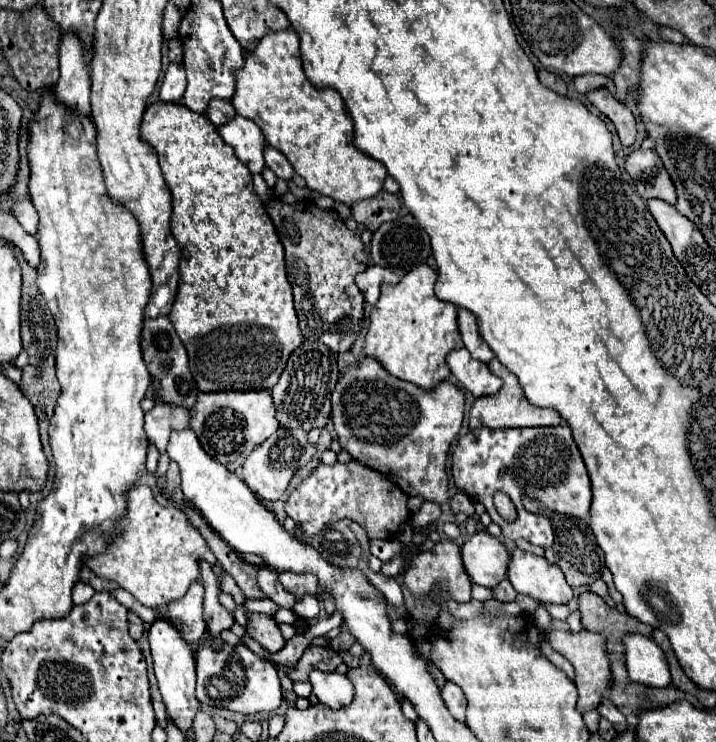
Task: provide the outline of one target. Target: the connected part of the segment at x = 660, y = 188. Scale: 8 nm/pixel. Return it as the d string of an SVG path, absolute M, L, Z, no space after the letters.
M635 150L625 160L625 170L631 176L641 198L659 198L669 204L677 202L675 184L667 174L661 158L655 150Z

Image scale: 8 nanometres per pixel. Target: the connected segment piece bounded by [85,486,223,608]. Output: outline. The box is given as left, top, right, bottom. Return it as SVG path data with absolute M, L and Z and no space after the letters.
M133 486L127 500L129 506L127 518L123 520L123 536L115 538L105 554L91 556L85 562L97 576L117 582L149 608L161 608L177 598L183 598L187 588L201 578L199 560L209 562L217 574L217 580L221 582L223 566L213 556L199 530L187 522L181 510L161 506L151 494L149 486Z

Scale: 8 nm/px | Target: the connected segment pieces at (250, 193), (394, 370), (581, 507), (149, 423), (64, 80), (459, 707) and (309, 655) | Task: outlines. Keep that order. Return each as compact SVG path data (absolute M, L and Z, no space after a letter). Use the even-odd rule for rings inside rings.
M153 102L149 104L149 108L145 110L143 116L143 128L141 128L141 136L143 140L147 140L159 154L159 164L163 170L163 176L171 188L171 196L173 196L173 214L171 214L171 234L177 240L179 248L181 248L181 280L179 280L179 292L173 304L173 310L169 314L169 320L173 324L173 328L177 330L177 336L181 338L181 342L187 348L189 354L189 366L191 366L191 374L197 376L197 386L201 392L219 392L219 390L263 390L263 388L273 388L277 384L277 378L281 376L281 370L285 368L285 362L289 358L289 354L303 342L303 334L299 332L299 324L297 324L297 316L295 316L295 308L293 308L293 296L291 296L291 286L287 280L287 272L285 262L283 262L283 246L277 238L275 226L265 210L263 200L255 194L253 190L253 176L251 172L239 162L239 158L235 156L233 148L229 144L225 144L225 140L219 136L217 126L203 114L191 112L187 106L177 104L177 102Z
M421 264L411 272L407 272L399 284L381 286L379 302L371 308L371 316L369 316L371 324L365 338L367 356L375 356L395 378L413 382L421 388L433 388L437 382L443 382L449 376L449 366L445 362L445 356L455 348L463 348L457 330L457 308L453 308L449 302L443 302L435 296L433 292L435 280L437 280L435 270L429 264Z
M561 422L559 426L549 428L477 428L459 438L455 448L455 460L451 456L451 472L457 488L469 498L481 502L503 530L503 536L509 540L525 538L535 546L547 548L553 538L557 538L555 518L569 518L569 522L589 522L589 504L591 504L591 484L587 476L585 462L581 452L571 436L571 428ZM501 466L507 466L505 476L499 474ZM505 492L515 504L517 520L509 522L499 516L493 506L493 494ZM527 494L543 502L549 510L549 516L527 512L521 496Z
M157 402L151 412L147 412L145 418L145 434L149 440L153 440L159 448L159 452L165 452L165 446L169 442L169 434L173 430L187 430L189 428L189 408L169 404L169 402Z
M73 30L61 36L61 78L55 84L55 96L61 104L81 112L85 116L91 114L89 110L89 94L91 94L91 76L89 68L83 58L81 40Z
M447 682L441 690L441 698L443 698L447 710L451 712L451 716L457 722L465 722L465 696L461 694L461 688L453 682Z
M309 646L295 666L287 668L287 664L275 664L275 668L283 670L293 682L297 682L297 680L309 680L311 670L335 672L341 662L343 658L335 650L323 646Z

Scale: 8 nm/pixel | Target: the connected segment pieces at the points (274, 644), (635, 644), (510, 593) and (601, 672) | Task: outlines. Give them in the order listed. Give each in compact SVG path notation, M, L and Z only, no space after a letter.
M249 614L247 636L255 638L271 654L283 650L283 646L285 646L285 638L281 636L275 620L271 620L269 616L263 616L263 614Z
M627 634L623 644L627 656L627 672L633 682L651 688L665 688L671 684L665 652L651 638Z
M503 580L501 584L497 584L493 588L493 592L495 592L495 600L499 600L499 602L513 602L515 596L517 596L517 592L513 590L509 580Z
M553 630L549 634L549 644L553 646L553 650L557 650L559 654L563 654L575 668L575 686L579 690L579 700L577 700L577 710L581 714L589 712L589 710L597 710L597 706L601 704L601 700L605 698L605 692L611 688L613 680L611 680L611 666L609 666L609 654L605 650L605 636L597 634L597 632L589 632L589 630L581 630L581 632L567 632L567 630Z

